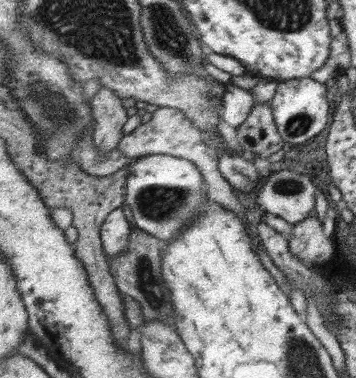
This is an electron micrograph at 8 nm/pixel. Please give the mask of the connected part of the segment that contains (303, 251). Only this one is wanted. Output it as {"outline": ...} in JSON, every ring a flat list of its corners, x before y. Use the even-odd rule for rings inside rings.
{"outline":[[315,212,302,220,301,223,291,227,289,236,289,247,291,251,302,260,310,260,313,267,324,267,333,259,334,237,328,237,324,233,322,221,316,217]]}

